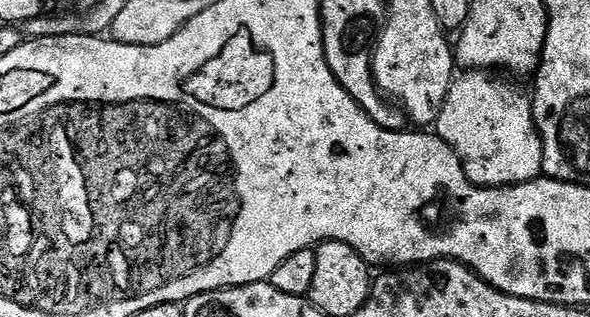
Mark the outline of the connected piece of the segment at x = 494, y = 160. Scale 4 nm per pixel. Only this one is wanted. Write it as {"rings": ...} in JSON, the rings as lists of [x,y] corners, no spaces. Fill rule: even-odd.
{"rings":[[[467,70],[465,73],[459,74],[457,78],[455,78],[453,85],[450,86],[446,104],[436,124],[436,134],[438,138],[444,140],[444,142],[457,153],[458,159],[462,163],[464,173],[478,187],[514,187],[517,183],[531,183],[531,181],[542,175],[542,134],[538,132],[538,125],[534,120],[534,104],[531,96],[527,94],[527,92],[525,95],[520,88],[510,87],[509,81],[511,82],[509,78],[499,77],[497,74],[487,73],[485,71]]]}

